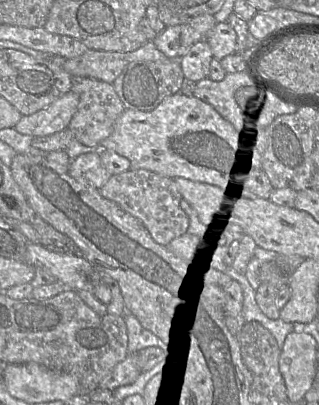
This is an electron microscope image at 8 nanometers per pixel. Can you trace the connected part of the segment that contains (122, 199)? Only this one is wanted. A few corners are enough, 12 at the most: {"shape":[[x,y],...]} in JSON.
{"shape":[[146,169],[115,174],[101,195],[167,246],[189,218],[173,178]]}

